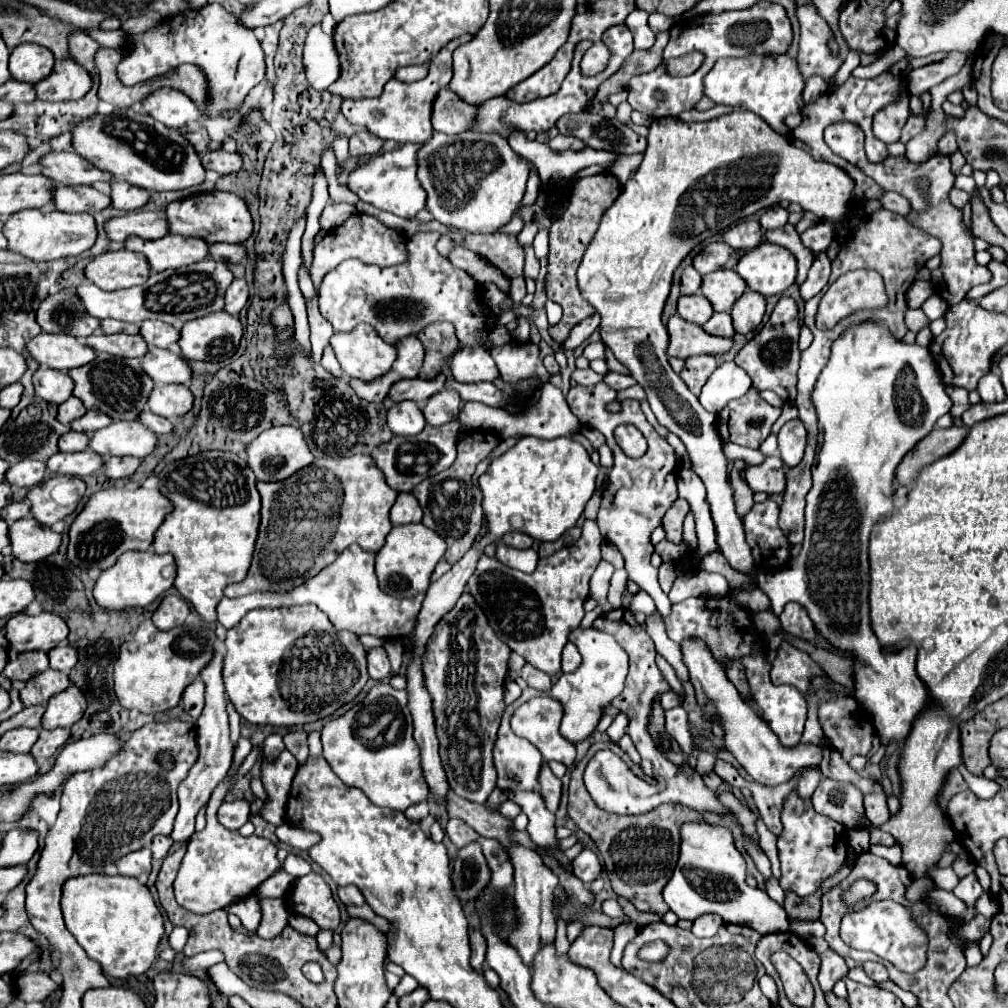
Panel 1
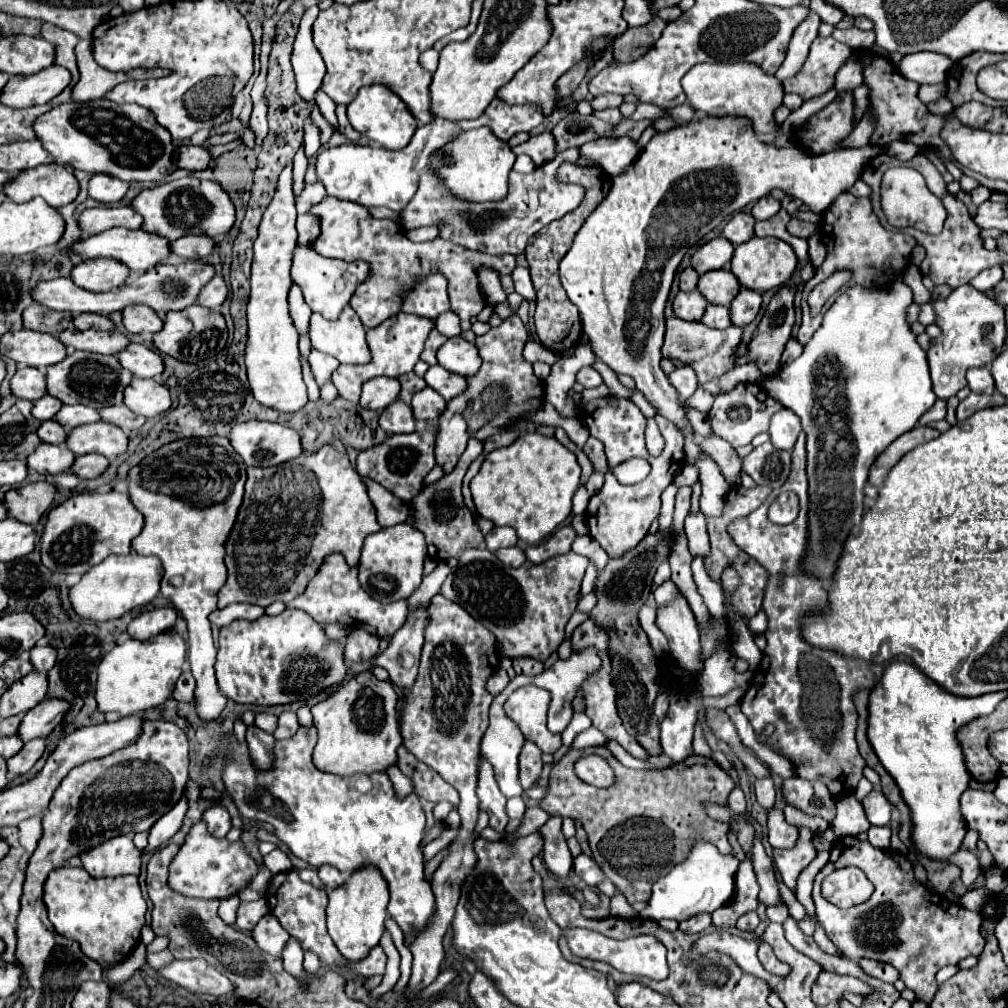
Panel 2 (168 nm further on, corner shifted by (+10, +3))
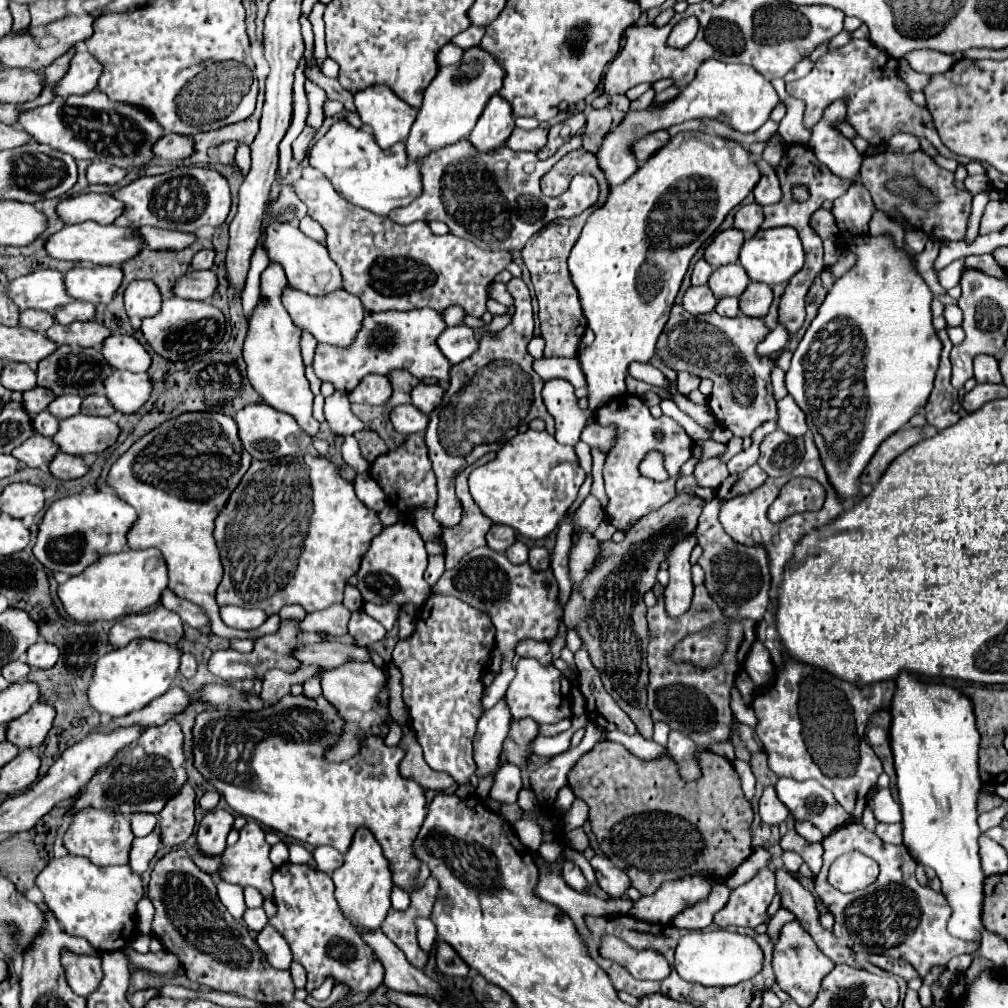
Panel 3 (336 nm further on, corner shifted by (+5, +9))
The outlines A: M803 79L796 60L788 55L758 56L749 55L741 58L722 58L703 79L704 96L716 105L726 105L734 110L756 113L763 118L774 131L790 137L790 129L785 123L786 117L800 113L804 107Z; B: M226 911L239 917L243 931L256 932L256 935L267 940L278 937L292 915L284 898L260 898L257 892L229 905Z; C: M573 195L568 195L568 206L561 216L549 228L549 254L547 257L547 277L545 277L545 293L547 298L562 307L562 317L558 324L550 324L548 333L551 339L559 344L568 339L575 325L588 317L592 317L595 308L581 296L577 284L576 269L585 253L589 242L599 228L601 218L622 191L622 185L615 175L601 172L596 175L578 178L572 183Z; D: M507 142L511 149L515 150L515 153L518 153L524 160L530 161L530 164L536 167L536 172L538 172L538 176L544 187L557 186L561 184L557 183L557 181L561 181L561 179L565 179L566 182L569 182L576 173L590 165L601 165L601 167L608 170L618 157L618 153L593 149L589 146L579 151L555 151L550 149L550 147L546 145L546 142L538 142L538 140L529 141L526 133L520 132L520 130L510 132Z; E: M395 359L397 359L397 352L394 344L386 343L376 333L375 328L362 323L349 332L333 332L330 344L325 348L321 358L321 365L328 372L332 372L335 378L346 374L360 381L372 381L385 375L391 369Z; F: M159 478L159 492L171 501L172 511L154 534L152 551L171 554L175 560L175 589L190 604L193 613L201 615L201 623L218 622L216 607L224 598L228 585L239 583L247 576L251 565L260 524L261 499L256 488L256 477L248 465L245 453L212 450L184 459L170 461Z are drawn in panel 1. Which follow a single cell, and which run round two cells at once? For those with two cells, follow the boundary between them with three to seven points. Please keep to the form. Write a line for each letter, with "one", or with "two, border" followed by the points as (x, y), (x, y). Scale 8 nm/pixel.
A: one
B: two, border (252, 896), (258, 900), (261, 908), (261, 921), (256, 931)
C: one
D: one
E: two, border (330, 343), (334, 353), (333, 356), (344, 373)
F: one

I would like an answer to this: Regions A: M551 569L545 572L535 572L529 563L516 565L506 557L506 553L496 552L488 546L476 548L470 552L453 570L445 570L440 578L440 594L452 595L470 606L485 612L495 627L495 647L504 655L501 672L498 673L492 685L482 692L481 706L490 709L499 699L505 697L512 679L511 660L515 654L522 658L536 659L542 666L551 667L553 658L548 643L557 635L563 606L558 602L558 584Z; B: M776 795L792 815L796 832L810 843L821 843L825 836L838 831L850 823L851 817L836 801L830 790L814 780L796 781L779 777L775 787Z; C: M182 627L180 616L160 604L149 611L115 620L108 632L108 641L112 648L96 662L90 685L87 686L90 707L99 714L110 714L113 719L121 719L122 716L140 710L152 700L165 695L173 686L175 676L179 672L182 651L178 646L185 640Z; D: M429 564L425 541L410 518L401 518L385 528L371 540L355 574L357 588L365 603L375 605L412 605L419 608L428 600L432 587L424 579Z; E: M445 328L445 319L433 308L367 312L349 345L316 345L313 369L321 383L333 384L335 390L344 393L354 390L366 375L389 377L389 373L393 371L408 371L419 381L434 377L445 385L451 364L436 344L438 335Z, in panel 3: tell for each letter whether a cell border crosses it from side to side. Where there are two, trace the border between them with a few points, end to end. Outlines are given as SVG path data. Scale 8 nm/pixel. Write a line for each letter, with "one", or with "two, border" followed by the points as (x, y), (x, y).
A: two, border (547, 643), (543, 639), (521, 639), (515, 645), (513, 650), (515, 653)
B: two, border (796, 823), (806, 820), (824, 836)
C: two, border (177, 647), (170, 646), (157, 639), (134, 638), (120, 647), (112, 648)
D: one
E: one

